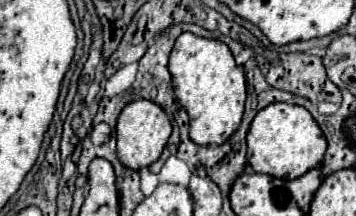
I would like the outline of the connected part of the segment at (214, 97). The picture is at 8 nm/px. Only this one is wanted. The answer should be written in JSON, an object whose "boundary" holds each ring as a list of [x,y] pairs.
{"boundary":[[[182,33],[170,53],[168,63],[176,99],[190,117],[190,139],[198,145],[220,145],[240,125],[246,101],[244,69],[234,63],[228,45],[218,39]]]}

